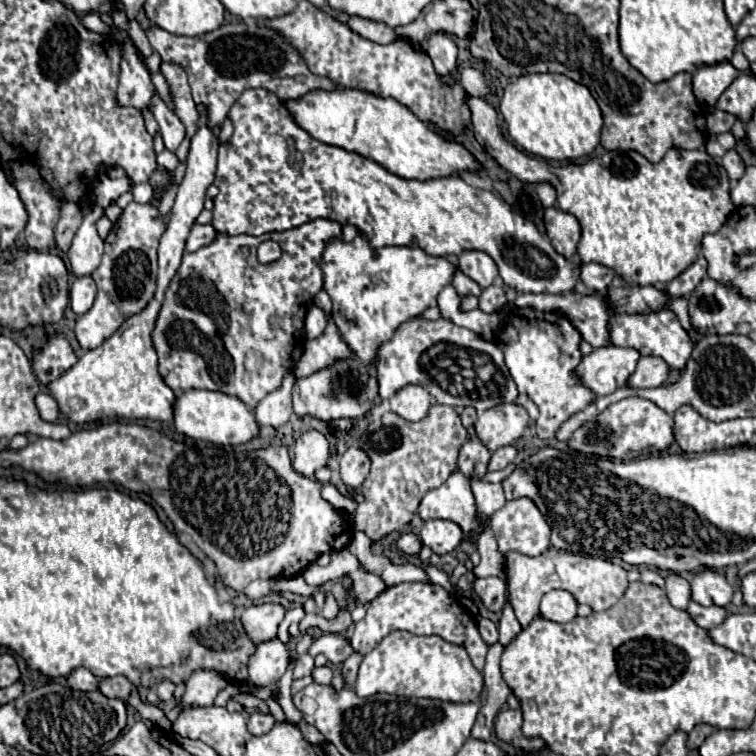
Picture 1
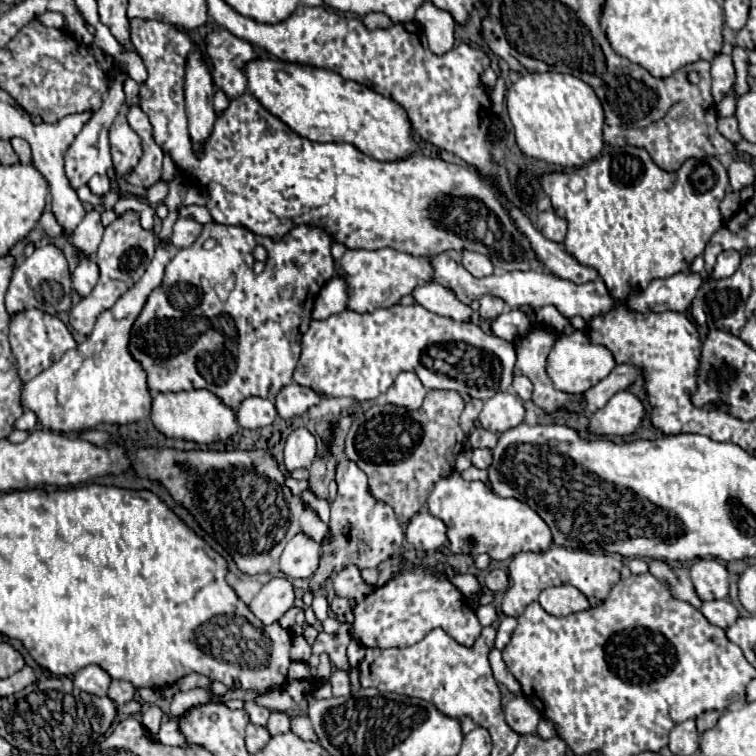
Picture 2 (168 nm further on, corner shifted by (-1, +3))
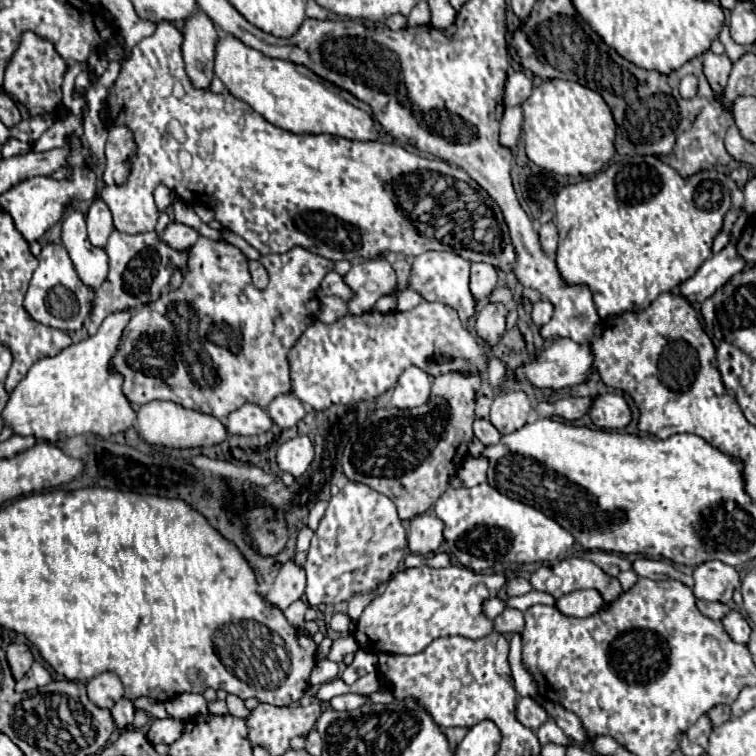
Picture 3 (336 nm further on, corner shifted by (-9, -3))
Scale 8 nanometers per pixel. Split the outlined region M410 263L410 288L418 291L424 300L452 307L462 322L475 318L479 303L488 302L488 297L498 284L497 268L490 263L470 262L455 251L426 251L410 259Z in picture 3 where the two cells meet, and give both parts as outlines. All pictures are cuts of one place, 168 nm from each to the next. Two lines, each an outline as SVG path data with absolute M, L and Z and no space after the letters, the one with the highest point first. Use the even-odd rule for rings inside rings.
M426 251L418 257L410 259L412 265L410 288L418 291L424 300L439 302L455 309L460 321L467 322L475 318L479 302L470 289L470 260L467 260L455 251Z
M470 262L470 289L479 303L488 302L488 297L497 287L497 268L485 262Z

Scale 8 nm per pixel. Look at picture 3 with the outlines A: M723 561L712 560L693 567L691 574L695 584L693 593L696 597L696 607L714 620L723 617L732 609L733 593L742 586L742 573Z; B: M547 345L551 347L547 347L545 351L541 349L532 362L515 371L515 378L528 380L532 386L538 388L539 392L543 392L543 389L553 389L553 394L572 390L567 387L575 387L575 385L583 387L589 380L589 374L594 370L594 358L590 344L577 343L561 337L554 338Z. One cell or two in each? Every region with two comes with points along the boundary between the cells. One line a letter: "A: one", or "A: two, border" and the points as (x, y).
A: two, border (696, 599), (702, 598), (730, 605)
B: one

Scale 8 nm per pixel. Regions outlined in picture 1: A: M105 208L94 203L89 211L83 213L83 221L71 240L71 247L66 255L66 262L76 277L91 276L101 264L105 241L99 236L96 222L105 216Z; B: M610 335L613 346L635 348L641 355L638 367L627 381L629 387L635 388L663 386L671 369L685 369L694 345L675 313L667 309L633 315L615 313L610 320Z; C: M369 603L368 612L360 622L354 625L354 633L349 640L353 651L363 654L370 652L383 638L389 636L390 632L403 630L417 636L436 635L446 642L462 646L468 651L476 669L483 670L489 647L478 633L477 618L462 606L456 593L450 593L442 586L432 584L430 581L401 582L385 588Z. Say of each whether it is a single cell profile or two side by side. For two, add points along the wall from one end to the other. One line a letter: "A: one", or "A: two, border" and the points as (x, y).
A: one
B: two, border (641, 357), (645, 355), (659, 356), (667, 363), (670, 369)
C: one

